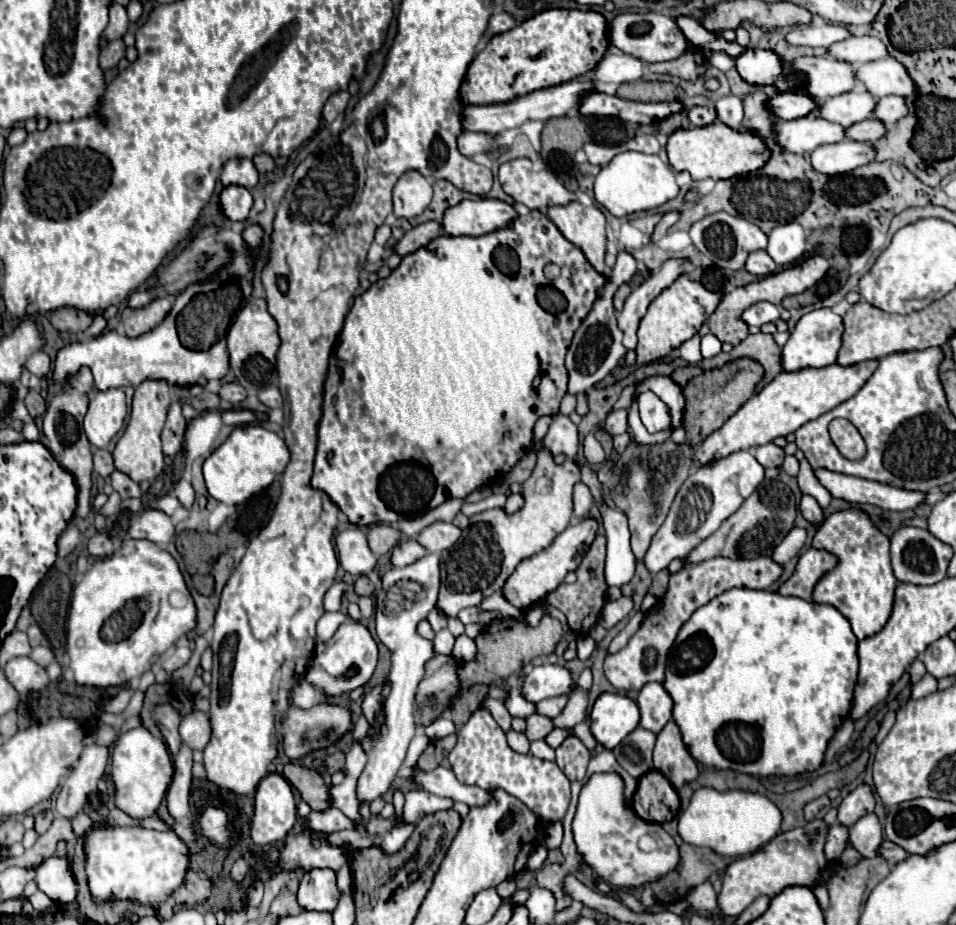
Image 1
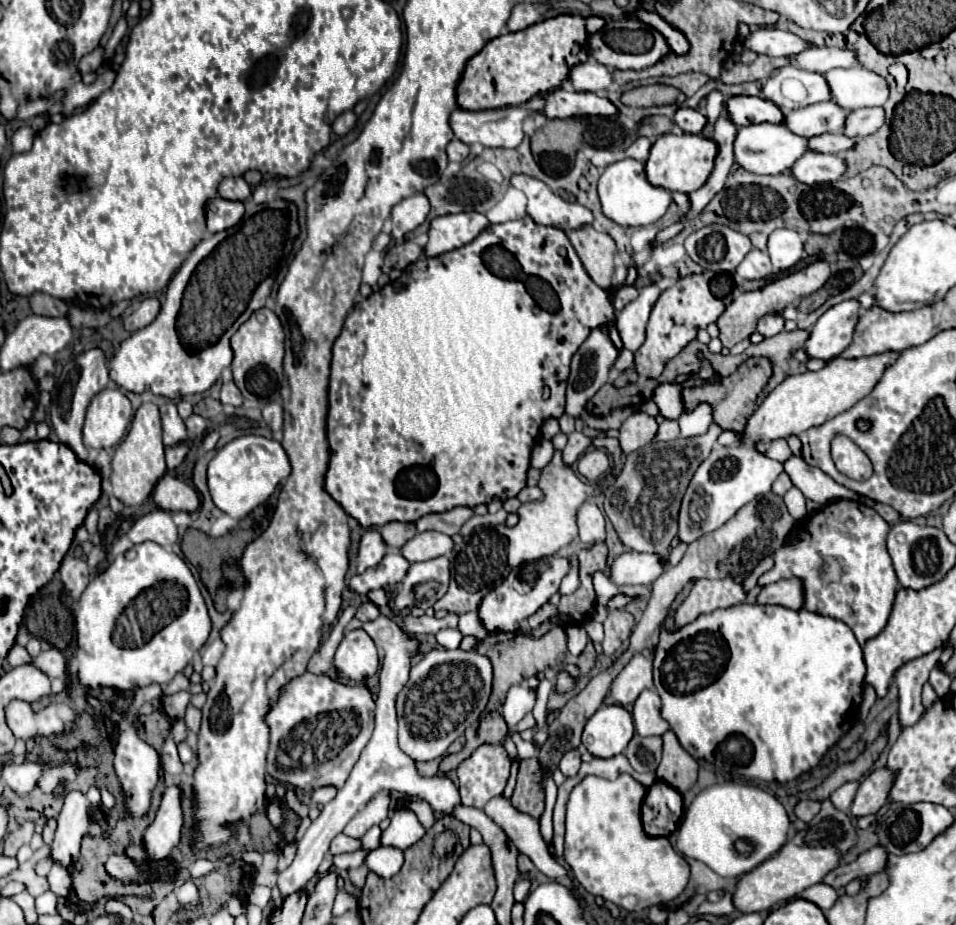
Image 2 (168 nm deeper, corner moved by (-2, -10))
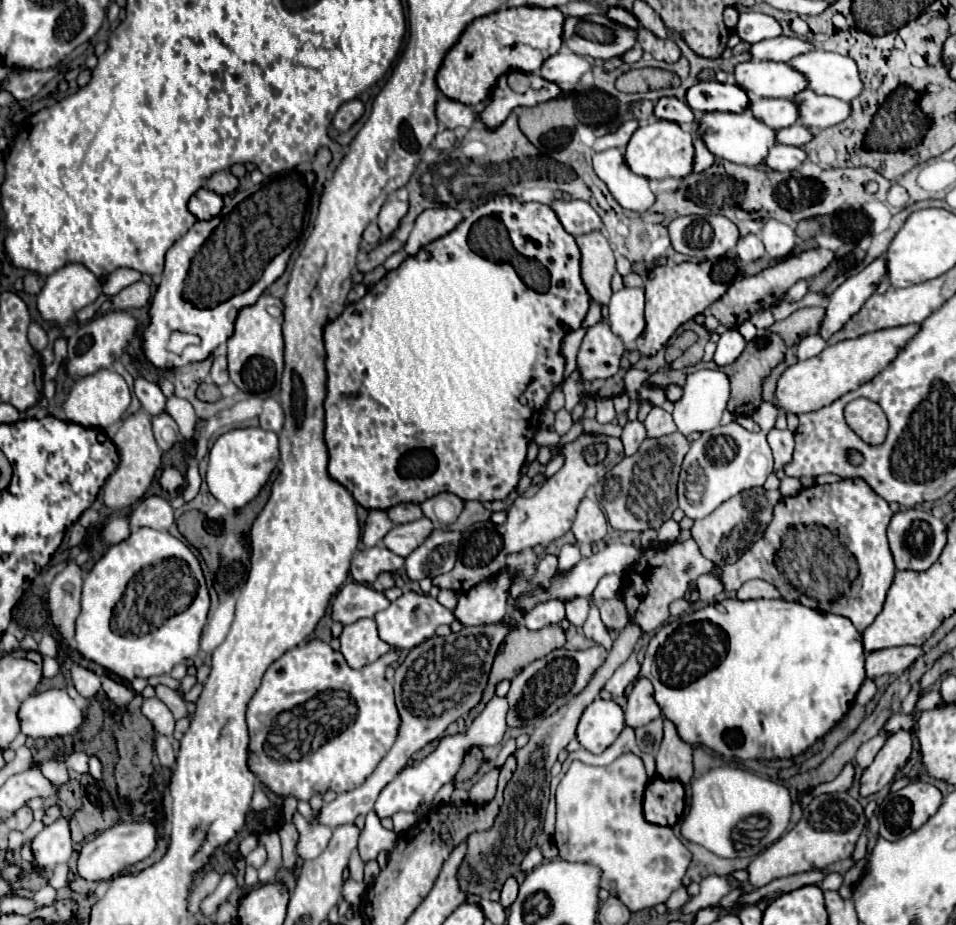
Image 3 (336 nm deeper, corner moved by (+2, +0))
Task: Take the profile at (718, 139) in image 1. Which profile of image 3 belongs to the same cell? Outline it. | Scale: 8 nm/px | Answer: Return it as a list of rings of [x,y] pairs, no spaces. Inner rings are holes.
[[[657,120],[647,126],[641,126],[635,130],[627,144],[625,160],[627,166],[649,180],[663,180],[663,178],[685,178],[687,174],[693,172],[693,158],[695,158],[695,148],[693,148],[693,136],[685,132],[677,122],[667,122],[667,120]]]

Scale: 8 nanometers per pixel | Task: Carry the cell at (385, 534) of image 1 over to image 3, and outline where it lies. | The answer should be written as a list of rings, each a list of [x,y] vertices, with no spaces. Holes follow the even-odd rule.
[[[399,504],[387,510],[387,516],[393,524],[405,524],[405,522],[413,522],[423,518],[423,512],[417,504]]]

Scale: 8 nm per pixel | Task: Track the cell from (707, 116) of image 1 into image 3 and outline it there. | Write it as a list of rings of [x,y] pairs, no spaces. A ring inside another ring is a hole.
[[[661,98],[655,104],[655,116],[661,118],[661,120],[677,122],[681,126],[689,126],[695,120],[693,110],[685,102],[681,102],[677,98]]]

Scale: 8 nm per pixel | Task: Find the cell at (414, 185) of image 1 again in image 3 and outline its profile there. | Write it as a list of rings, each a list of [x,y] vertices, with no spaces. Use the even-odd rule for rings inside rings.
[[[387,200],[383,204],[383,208],[379,212],[379,218],[377,218],[377,224],[383,232],[383,238],[389,238],[397,230],[397,226],[399,226],[401,218],[407,214],[407,210],[409,210],[409,202]]]

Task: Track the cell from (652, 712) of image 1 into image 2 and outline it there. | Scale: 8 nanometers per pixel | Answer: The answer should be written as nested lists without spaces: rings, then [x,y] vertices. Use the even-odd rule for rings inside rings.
[[[643,690],[635,700],[633,722],[639,736],[661,736],[669,730],[669,724],[661,718],[661,698],[655,690]]]

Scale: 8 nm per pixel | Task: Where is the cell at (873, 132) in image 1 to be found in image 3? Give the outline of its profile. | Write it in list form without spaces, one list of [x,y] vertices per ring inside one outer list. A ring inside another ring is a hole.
[[[797,122],[789,128],[781,128],[777,132],[777,142],[781,144],[789,144],[789,146],[805,146],[809,144],[809,140],[813,140],[813,132],[809,128],[805,128],[805,124]]]

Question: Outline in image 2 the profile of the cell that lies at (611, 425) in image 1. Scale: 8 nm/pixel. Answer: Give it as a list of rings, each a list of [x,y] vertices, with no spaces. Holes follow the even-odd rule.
[[[645,412],[631,414],[619,428],[619,442],[625,454],[635,452],[637,448],[649,444],[657,434],[657,422]]]

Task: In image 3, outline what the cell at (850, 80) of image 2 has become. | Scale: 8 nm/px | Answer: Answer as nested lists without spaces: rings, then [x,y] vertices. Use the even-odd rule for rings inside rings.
[[[813,50],[793,58],[791,66],[807,76],[809,88],[819,96],[835,96],[839,100],[851,102],[863,92],[859,68],[849,56]]]

